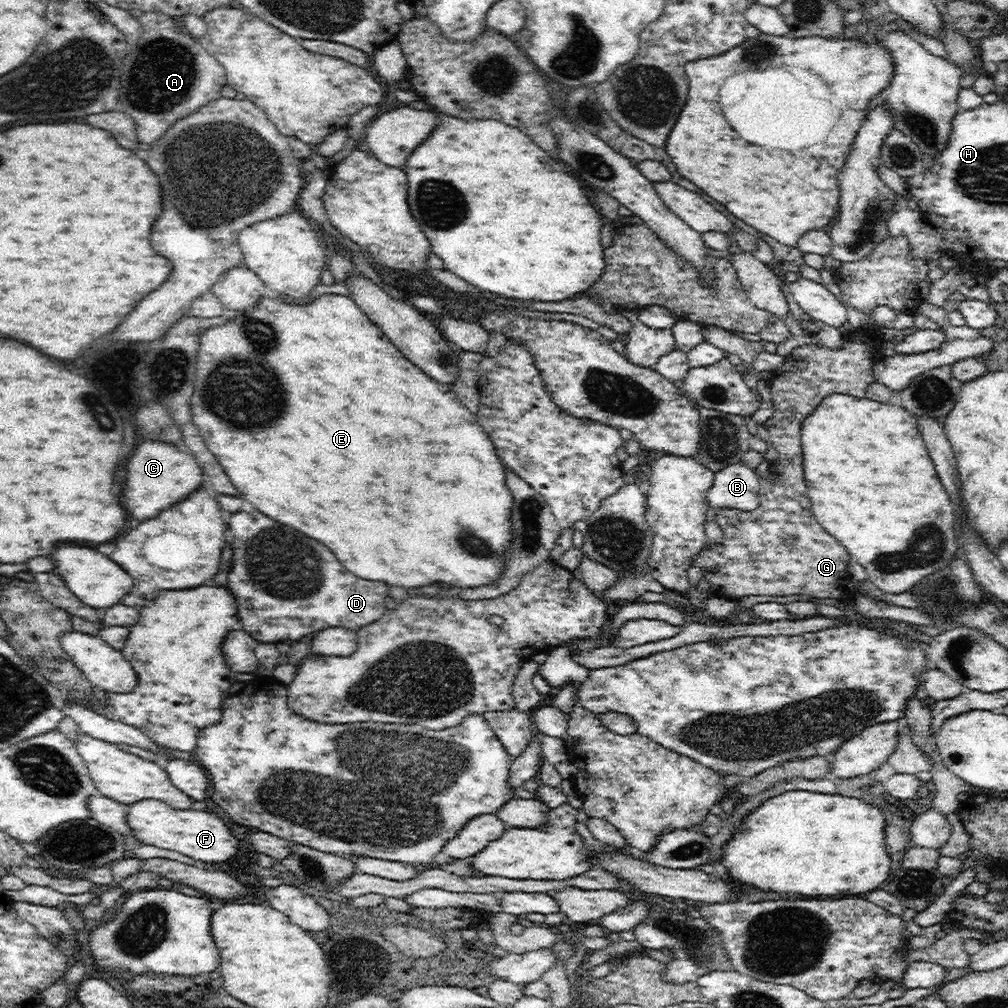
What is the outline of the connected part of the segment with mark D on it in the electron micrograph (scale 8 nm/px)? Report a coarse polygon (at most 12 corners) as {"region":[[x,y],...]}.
{"region":[[236,512],[228,588],[256,641],[358,628],[386,582]]}

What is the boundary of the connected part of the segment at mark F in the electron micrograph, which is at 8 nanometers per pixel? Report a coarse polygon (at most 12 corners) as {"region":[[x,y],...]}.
{"region":[[147,798],[129,805],[138,842],[226,862],[238,840],[216,814]]}

